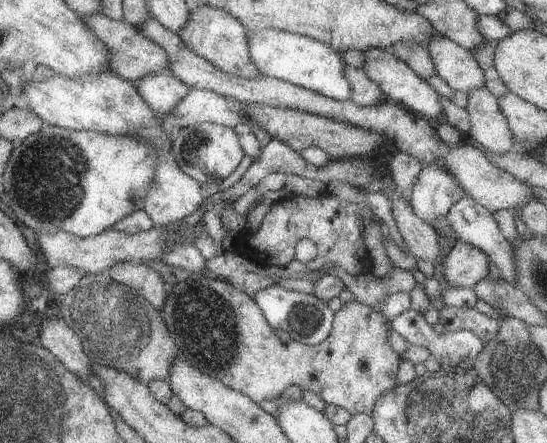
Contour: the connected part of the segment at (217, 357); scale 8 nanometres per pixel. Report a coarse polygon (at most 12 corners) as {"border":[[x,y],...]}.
{"border":[[229,280],[168,286],[191,366],[256,403],[287,386],[369,415],[397,385],[390,322],[355,300],[282,343]]}

